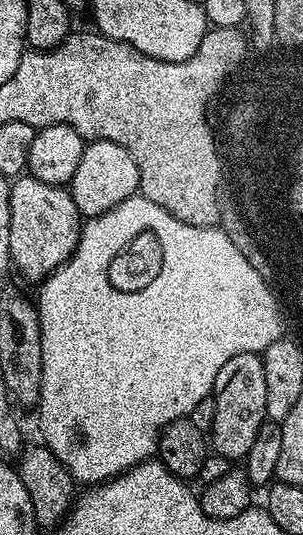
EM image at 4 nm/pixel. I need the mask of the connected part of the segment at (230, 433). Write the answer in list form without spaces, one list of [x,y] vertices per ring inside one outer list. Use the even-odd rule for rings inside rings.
[[[243,353],[226,359],[222,371],[218,371],[218,379],[214,383],[210,396],[214,399],[214,427],[210,434],[210,449],[212,453],[222,455],[233,463],[243,462],[247,457],[258,431],[266,420],[266,371],[259,353]]]

